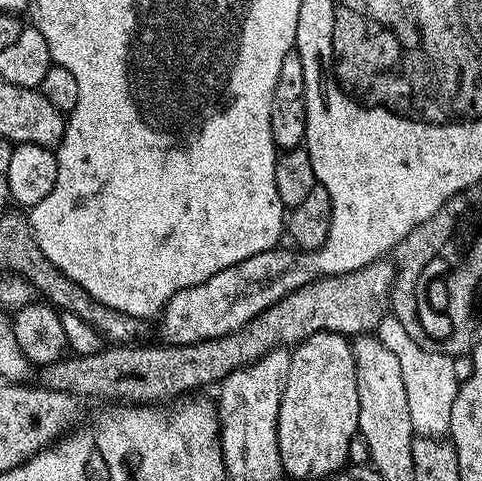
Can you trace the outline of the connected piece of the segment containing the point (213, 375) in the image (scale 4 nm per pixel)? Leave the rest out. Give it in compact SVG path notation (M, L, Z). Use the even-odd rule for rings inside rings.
M381 258L375 263L370 263L365 265L361 269L357 269L353 273L341 273L340 275L324 275L321 279L315 279L311 283L306 283L301 289L296 291L290 291L285 297L281 297L281 301L277 301L269 309L265 309L261 313L257 313L257 317L253 317L246 323L246 325L240 329L240 331L234 331L228 335L222 335L220 339L206 339L200 343L190 343L189 345L181 345L180 347L172 347L170 345L158 345L159 347L139 347L143 345L107 345L104 346L104 351L95 351L92 355L75 355L72 354L66 359L57 361L56 363L50 363L48 367L42 368L38 372L39 379L38 382L42 386L49 390L59 390L69 393L71 395L76 395L78 397L85 397L88 395L91 399L111 399L112 404L115 405L163 405L168 401L176 400L181 397L185 391L191 391L194 387L207 387L212 383L212 385L218 384L226 375L233 373L237 369L241 369L245 365L249 365L253 361L257 361L270 351L276 349L286 348L288 345L298 345L303 342L304 339L313 337L313 333L321 333L322 331L332 331L338 335L345 335L348 337L354 337L357 335L364 335L366 333L371 333L378 328L380 321L383 319L384 315L388 314L389 304L391 302L391 287L395 283L395 264L394 262L388 261L386 258Z

